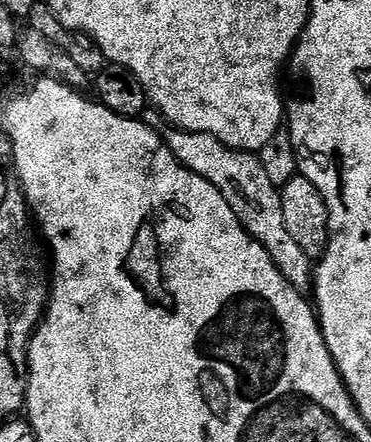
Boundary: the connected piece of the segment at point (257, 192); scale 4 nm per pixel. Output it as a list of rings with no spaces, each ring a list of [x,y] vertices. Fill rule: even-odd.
[[[150,109],[144,116],[145,126],[151,127],[157,135],[168,145],[168,149],[185,167],[192,169],[204,181],[216,185],[220,193],[224,193],[224,201],[232,205],[232,213],[244,225],[244,229],[258,244],[272,257],[272,261],[280,269],[282,276],[292,284],[296,290],[309,292],[312,287],[312,260],[300,244],[288,233],[288,225],[284,225],[284,212],[281,208],[282,192],[276,185],[272,185],[257,154],[248,151],[234,151],[225,147],[216,137],[208,133],[192,133],[181,131],[166,122],[160,112]]]

